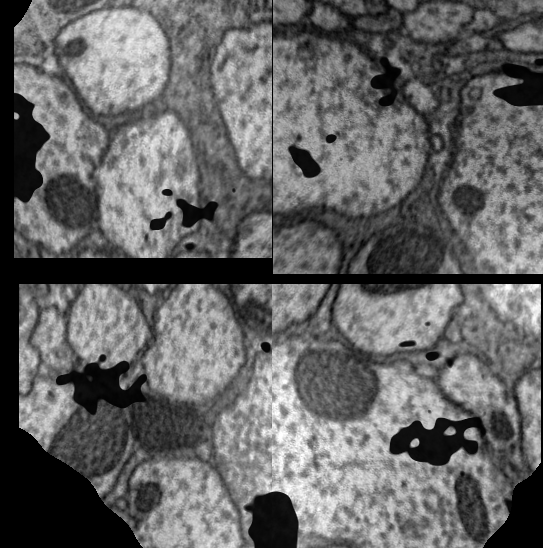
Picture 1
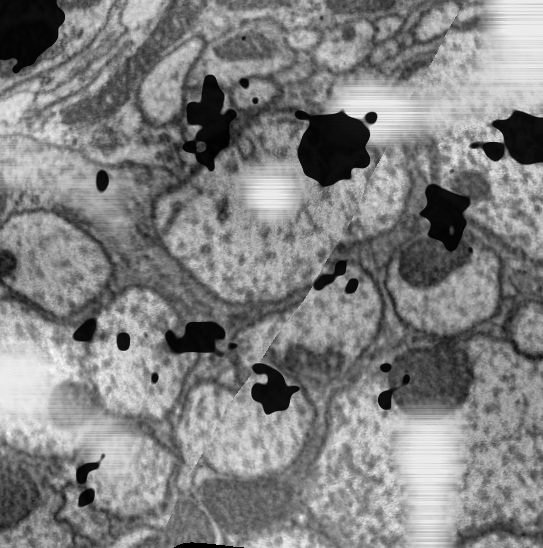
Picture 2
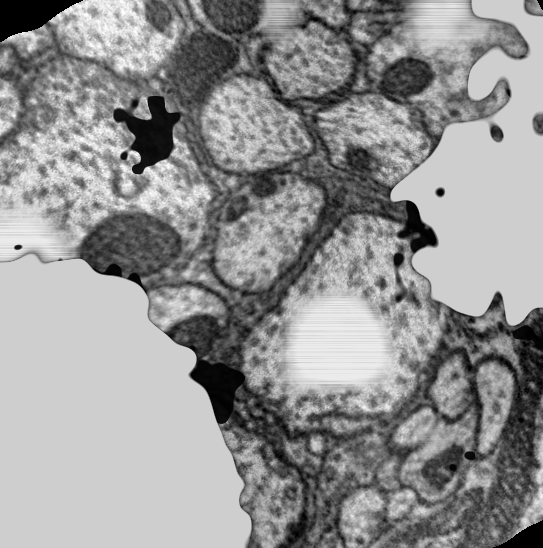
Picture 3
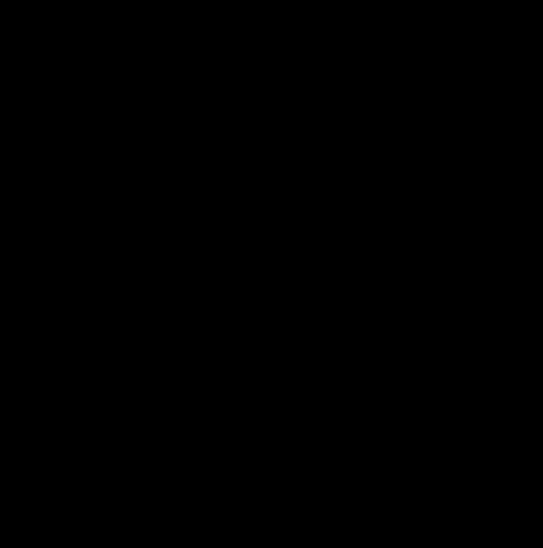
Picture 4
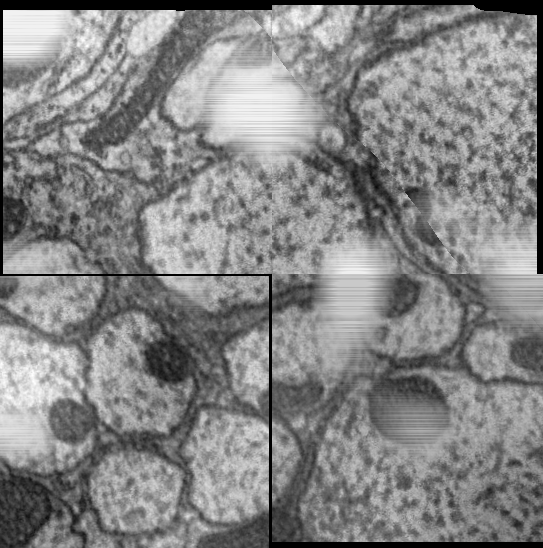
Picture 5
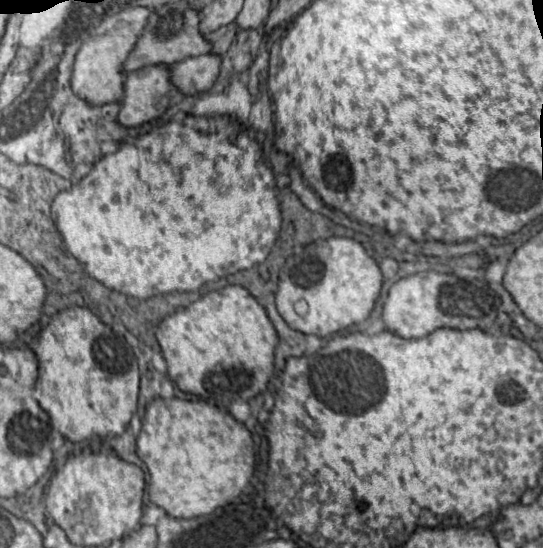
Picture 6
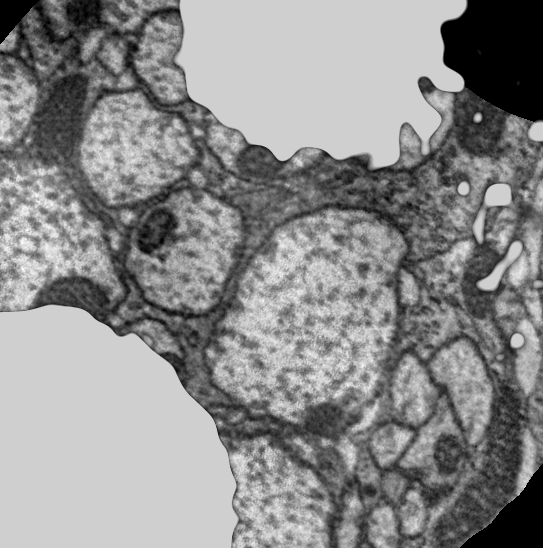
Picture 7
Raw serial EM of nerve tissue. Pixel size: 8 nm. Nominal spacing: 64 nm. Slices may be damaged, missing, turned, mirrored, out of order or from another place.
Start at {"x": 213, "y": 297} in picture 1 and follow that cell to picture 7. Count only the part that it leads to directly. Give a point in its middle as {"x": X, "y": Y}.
{"x": 131, "y": 151}

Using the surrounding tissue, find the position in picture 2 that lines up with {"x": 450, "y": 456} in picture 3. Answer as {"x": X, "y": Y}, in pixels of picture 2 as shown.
{"x": 241, "y": 47}

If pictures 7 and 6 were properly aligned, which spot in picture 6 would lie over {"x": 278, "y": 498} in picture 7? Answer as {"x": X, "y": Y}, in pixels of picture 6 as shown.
{"x": 305, "y": 84}

